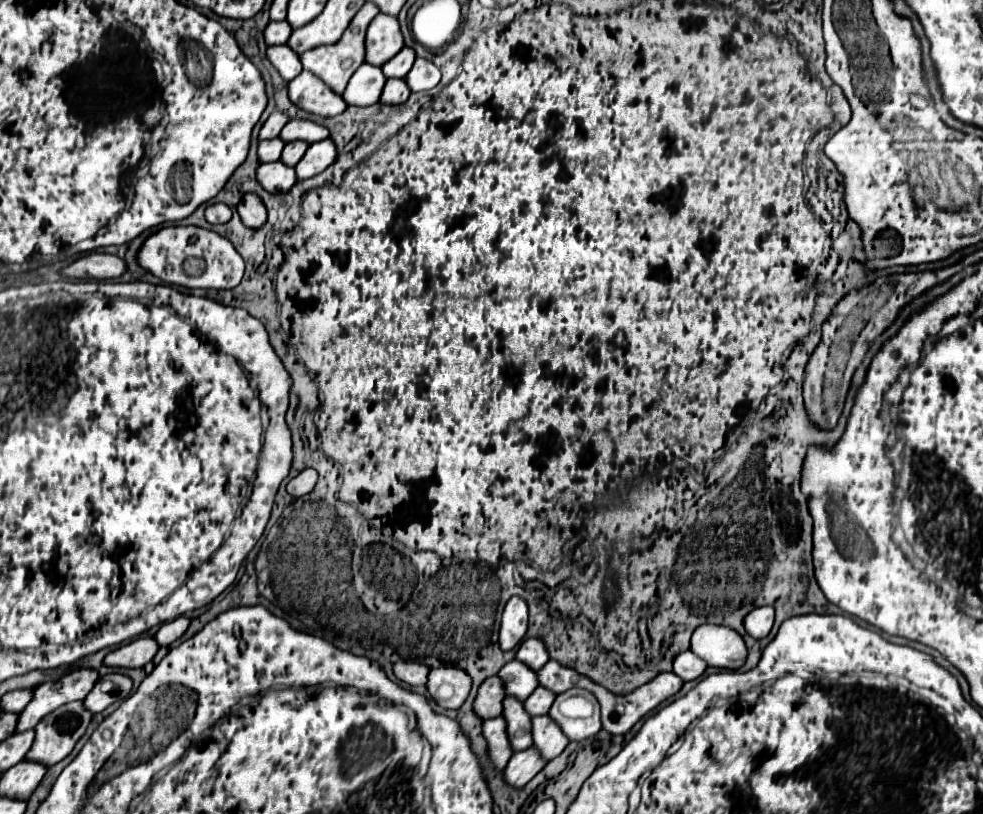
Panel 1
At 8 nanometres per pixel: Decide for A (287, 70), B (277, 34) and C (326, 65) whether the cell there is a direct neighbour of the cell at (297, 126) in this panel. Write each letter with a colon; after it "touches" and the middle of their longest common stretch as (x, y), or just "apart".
A: apart
B: apart
C: apart

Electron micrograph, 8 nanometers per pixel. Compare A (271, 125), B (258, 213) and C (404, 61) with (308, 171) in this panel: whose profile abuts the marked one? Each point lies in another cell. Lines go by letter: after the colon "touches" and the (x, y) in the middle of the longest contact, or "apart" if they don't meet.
A: apart
B: apart
C: apart

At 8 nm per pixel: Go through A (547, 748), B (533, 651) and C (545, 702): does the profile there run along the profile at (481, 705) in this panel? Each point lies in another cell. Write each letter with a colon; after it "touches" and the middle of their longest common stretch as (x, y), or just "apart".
A: apart
B: apart
C: apart

